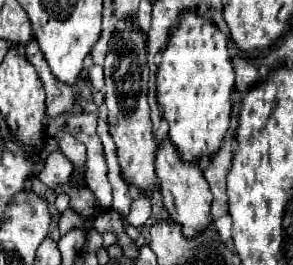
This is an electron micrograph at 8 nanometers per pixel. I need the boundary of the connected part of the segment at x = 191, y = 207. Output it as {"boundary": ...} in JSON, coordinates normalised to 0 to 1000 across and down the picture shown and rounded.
{"boundary":[[[560,525],[539,540],[539,562],[532,562],[532,660],[539,660],[546,728],[560,743],[560,781],[573,789],[587,834],[628,857],[628,887],[655,894],[655,879],[669,879],[676,864],[696,864],[717,842],[724,728],[683,623],[655,608],[628,608],[608,562],[587,547],[587,532]]]}

